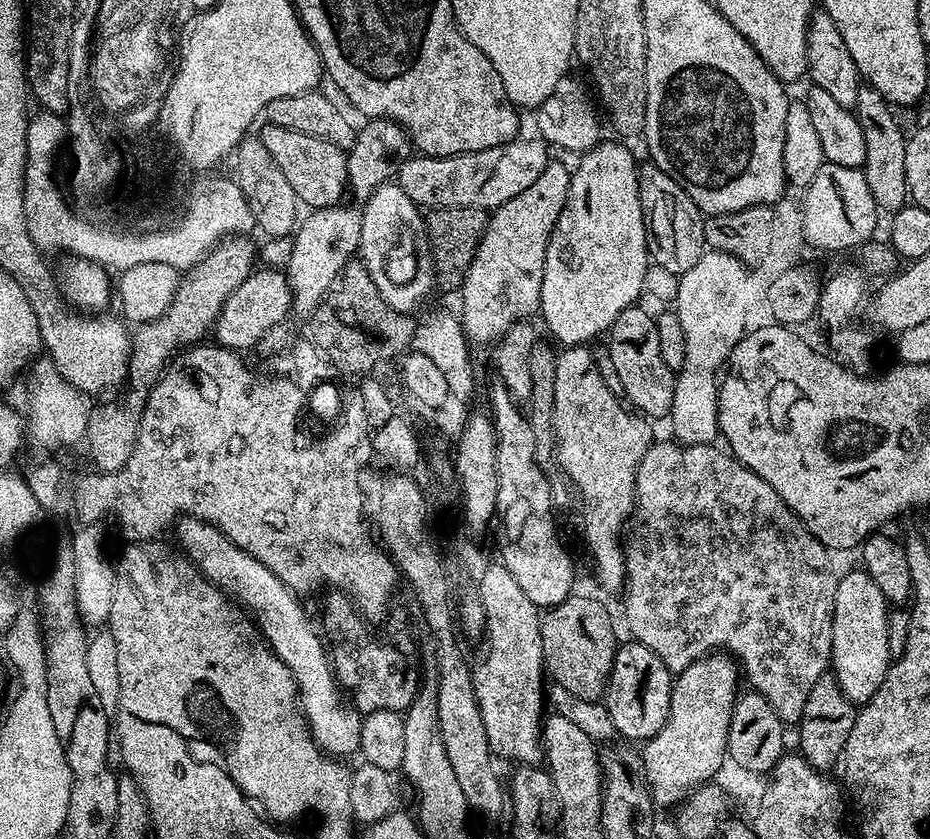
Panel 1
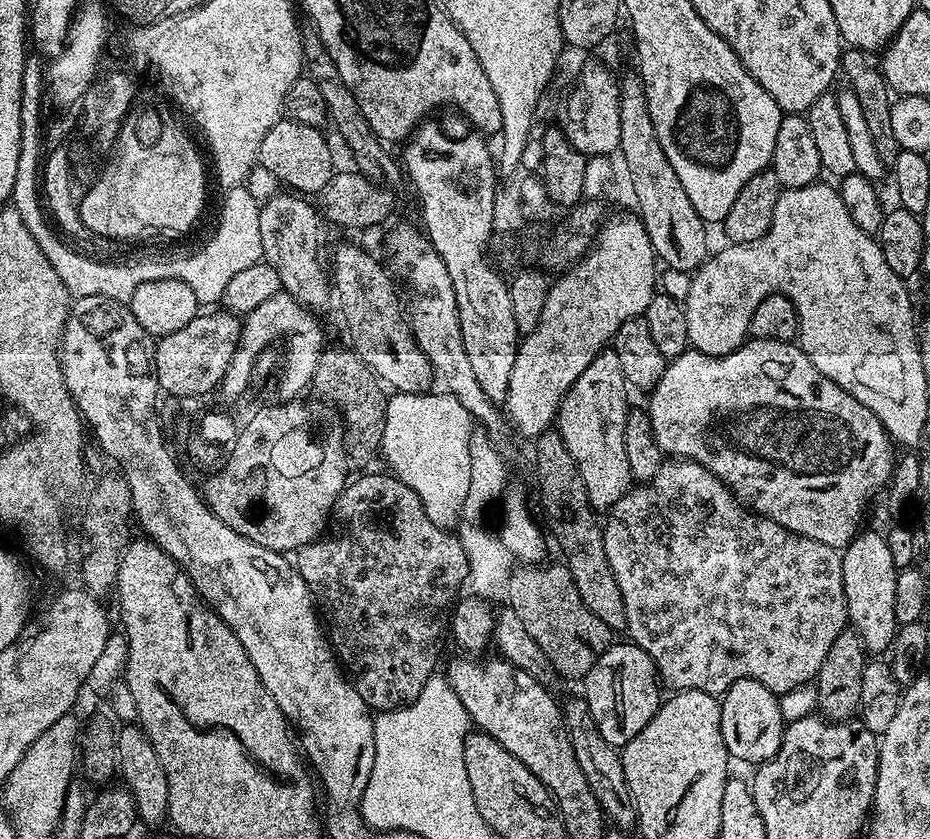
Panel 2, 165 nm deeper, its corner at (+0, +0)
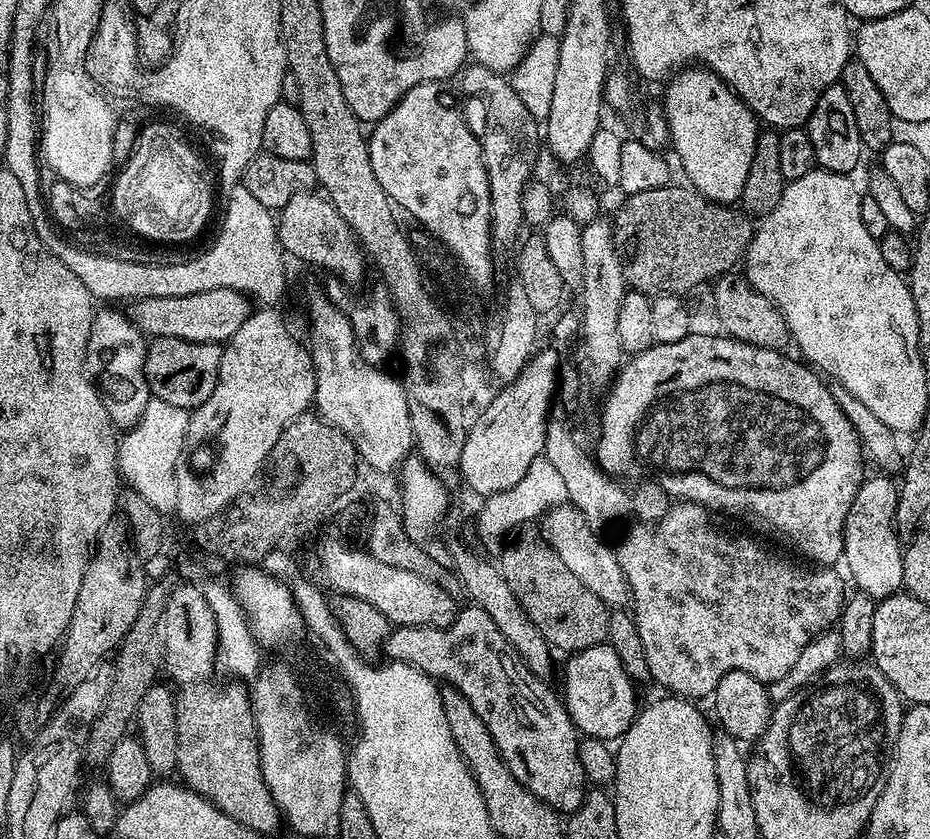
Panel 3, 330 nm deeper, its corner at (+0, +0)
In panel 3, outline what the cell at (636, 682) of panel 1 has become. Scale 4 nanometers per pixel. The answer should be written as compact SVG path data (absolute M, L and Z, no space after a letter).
M605 642L571 653L564 664L564 692L562 699L568 709L568 717L576 725L577 733L605 742L619 741L624 731L636 719L637 685L628 677L618 654Z

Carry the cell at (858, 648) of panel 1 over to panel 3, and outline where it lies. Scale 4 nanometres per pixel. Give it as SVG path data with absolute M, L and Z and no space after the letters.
M888 474L875 475L869 475L860 483L858 494L854 494L854 502L850 506L850 514L846 514L842 564L848 567L853 582L857 584L855 587L879 602L901 591L904 554L896 526L896 507L900 498L897 481Z

